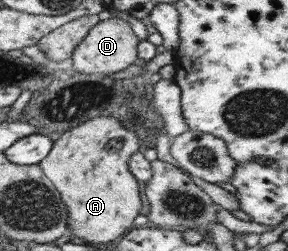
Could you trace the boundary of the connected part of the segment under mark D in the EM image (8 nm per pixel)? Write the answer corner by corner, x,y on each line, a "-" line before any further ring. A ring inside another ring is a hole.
117,17
100,21
88,31
88,34
74,49
71,56
72,70
78,70
82,74
115,74
120,72
120,70
132,66
139,57
137,48
140,41
132,31
129,21

